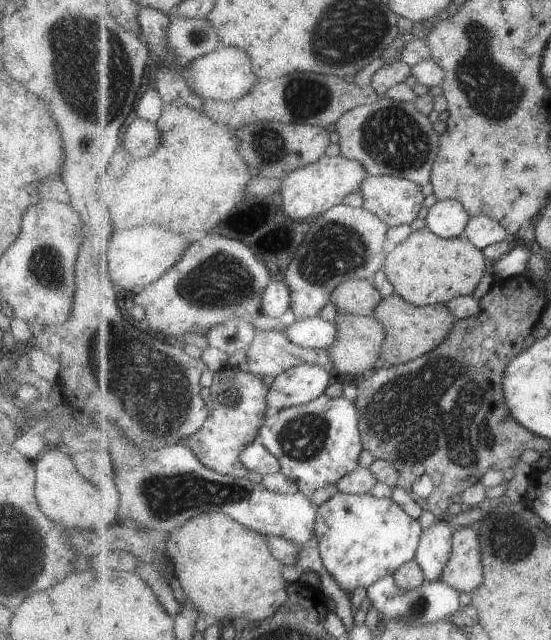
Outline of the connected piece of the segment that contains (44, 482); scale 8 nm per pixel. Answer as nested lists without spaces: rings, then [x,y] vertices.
[[[47,447],[35,461],[34,497],[38,509],[52,523],[58,523],[66,529],[99,530],[100,527],[110,527],[121,522],[119,508],[121,507],[121,490],[117,484],[95,484],[86,481],[74,467],[72,459],[64,448]]]

